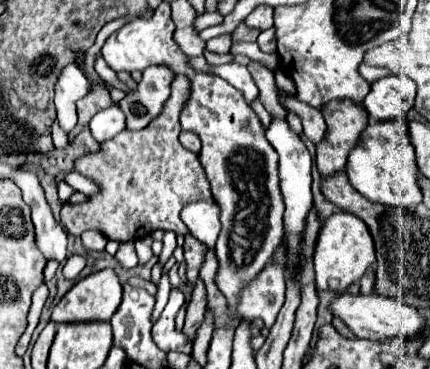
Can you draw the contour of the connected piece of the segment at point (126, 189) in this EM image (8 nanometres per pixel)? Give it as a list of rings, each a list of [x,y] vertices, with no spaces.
[[[177,75],[171,85],[171,97],[155,121],[141,131],[121,131],[111,141],[105,141],[99,153],[81,157],[75,163],[75,171],[101,183],[101,193],[93,195],[87,203],[61,207],[61,223],[71,235],[81,235],[87,229],[97,229],[115,241],[131,241],[157,229],[175,231],[183,237],[189,235],[187,225],[179,217],[181,209],[193,201],[207,201],[211,197],[199,157],[177,139],[181,131],[179,113],[189,95],[189,79]]]

